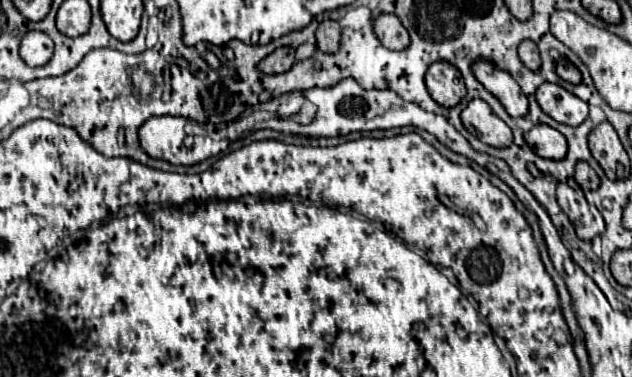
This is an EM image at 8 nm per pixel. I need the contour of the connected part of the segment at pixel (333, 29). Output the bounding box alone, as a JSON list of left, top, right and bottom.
[317,20,341,52]

